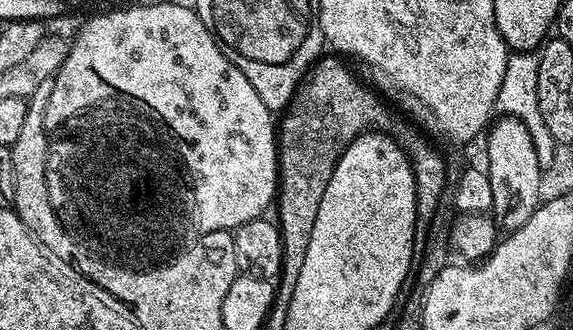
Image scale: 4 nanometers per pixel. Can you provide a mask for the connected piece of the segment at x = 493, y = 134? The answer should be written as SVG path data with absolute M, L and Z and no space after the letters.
M499 117L490 124L486 132L487 163L485 170L489 177L489 185L493 188L493 218L504 232L517 230L540 205L538 181L541 168L534 149L529 129L519 120L512 117Z

